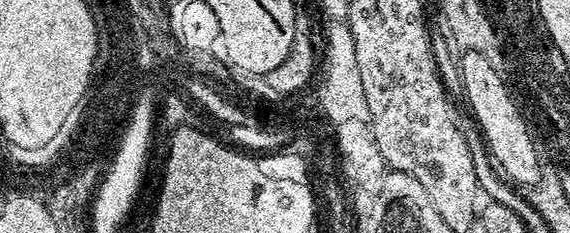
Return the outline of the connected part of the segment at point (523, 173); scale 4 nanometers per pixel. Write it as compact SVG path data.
M462 52L458 60L458 70L462 75L462 94L467 95L467 103L475 114L474 122L482 132L483 141L489 152L490 158L500 167L503 166L506 178L512 184L530 185L539 180L541 162L539 163L539 151L535 148L535 139L507 88L508 80L497 73L489 61L477 52Z

